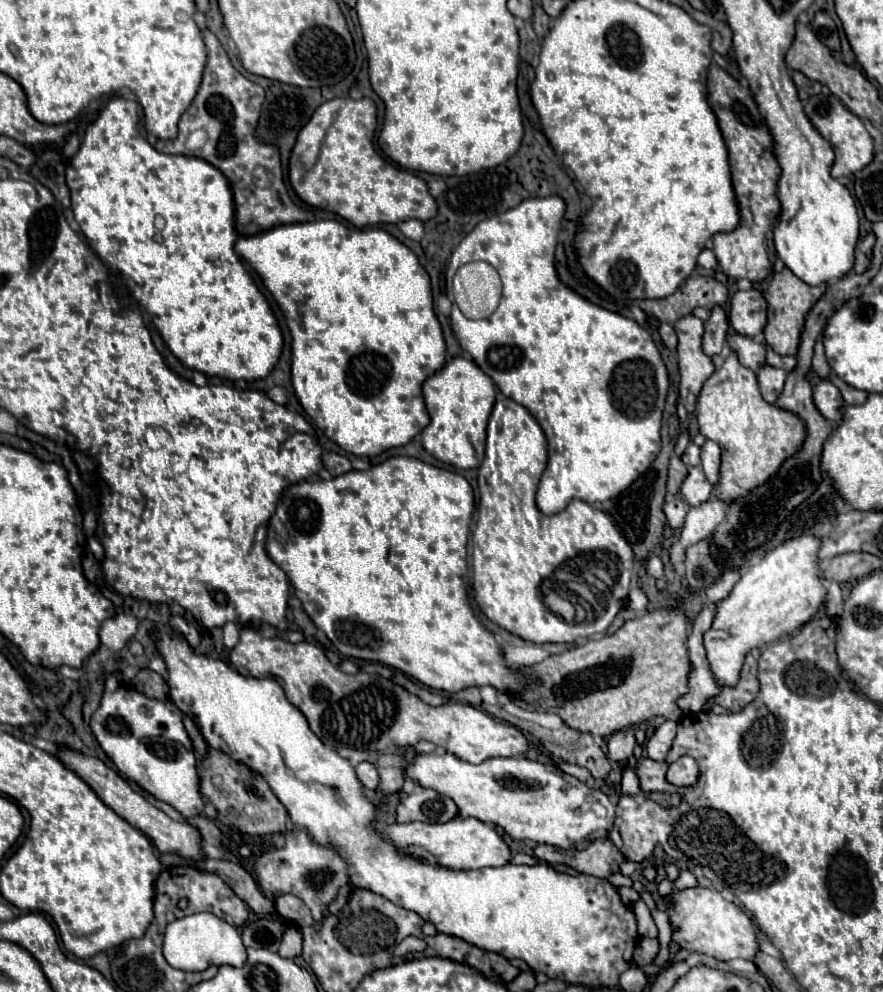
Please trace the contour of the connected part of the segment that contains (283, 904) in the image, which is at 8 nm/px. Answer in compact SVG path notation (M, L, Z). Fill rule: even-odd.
M289 893L275 899L275 909L283 919L291 921L297 927L307 927L313 923L313 917L311 917L307 905L299 897L293 897Z

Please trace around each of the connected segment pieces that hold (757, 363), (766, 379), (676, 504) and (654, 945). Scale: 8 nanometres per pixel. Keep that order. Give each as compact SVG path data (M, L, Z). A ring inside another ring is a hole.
M733 335L731 337L731 347L737 353L741 365L759 371L765 365L765 353L767 353L767 345L763 341L755 341L751 337L745 335Z
M763 367L759 373L759 387L761 387L761 395L767 403L775 403L777 397L783 391L785 379L787 379L787 371L785 369L775 369L775 367Z
M667 495L665 515L667 515L667 521L673 529L681 529L685 515L687 515L687 505L683 503L683 499L679 495Z
M641 939L641 943L635 949L635 965L645 967L655 961L659 953L659 941L657 939Z

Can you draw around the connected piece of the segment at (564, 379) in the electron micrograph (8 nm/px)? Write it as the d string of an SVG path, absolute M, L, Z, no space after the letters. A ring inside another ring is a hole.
M559 195L525 199L509 211L481 221L451 255L451 261L457 265L487 261L501 275L503 297L489 319L473 321L467 319L459 307L453 307L451 323L461 349L495 381L503 395L527 407L547 435L549 463L537 489L537 507L545 515L563 511L571 499L585 503L613 499L649 469L661 451L659 431L669 389L665 363L645 327L587 301L559 281L555 247L563 215L565 201Z

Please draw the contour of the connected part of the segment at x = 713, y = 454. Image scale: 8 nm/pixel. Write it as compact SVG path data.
M707 441L701 447L701 467L707 475L707 479L717 487L719 483L719 465L721 465L721 449L715 441Z

